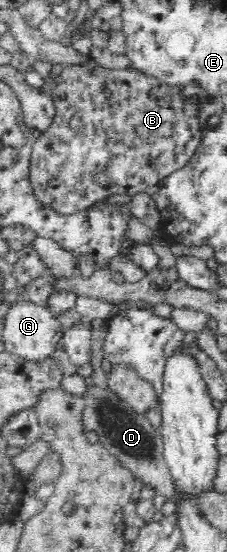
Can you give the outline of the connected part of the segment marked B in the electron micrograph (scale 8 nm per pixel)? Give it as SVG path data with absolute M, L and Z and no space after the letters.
M81 60L71 66L65 66L61 73L57 86L52 93L55 103L55 124L35 141L30 154L30 165L28 166L29 184L34 197L47 209L53 210L59 215L76 215L90 212L91 206L112 194L125 194L134 197L143 193L145 188L155 186L163 177L171 174L174 170L181 168L194 154L200 143L200 125L198 124L197 105L195 97L183 97L181 88L169 86L154 77L146 76L139 70L129 68L107 69L99 65L95 60Z

